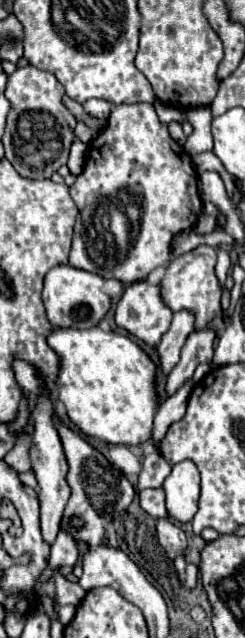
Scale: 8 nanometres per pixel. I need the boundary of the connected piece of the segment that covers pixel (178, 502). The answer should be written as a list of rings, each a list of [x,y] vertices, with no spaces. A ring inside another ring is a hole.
[[[184,460],[172,466],[172,474],[164,480],[166,510],[172,520],[180,524],[190,522],[198,510],[200,498],[200,472],[194,462]]]

